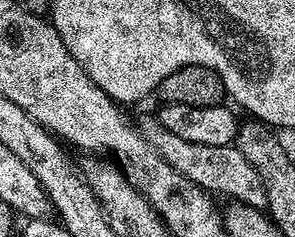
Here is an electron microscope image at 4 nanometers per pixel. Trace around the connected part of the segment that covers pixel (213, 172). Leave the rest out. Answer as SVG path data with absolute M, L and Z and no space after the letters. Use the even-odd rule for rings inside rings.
M154 118L144 121L143 124L140 124L140 128L146 139L150 141L150 145L164 158L164 162L168 162L168 166L172 166L172 170L180 170L180 174L184 174L184 178L196 182L196 186L200 186L208 193L217 194L219 197L221 197L220 195L231 196L232 199L238 200L234 202L242 206L246 205L261 210L266 208L264 186L260 182L256 170L252 170L248 158L244 158L244 154L240 154L237 146L228 144L200 146L196 142L184 142L184 138L176 138L176 134L172 134L172 130L164 130L164 126L160 126L157 119Z

